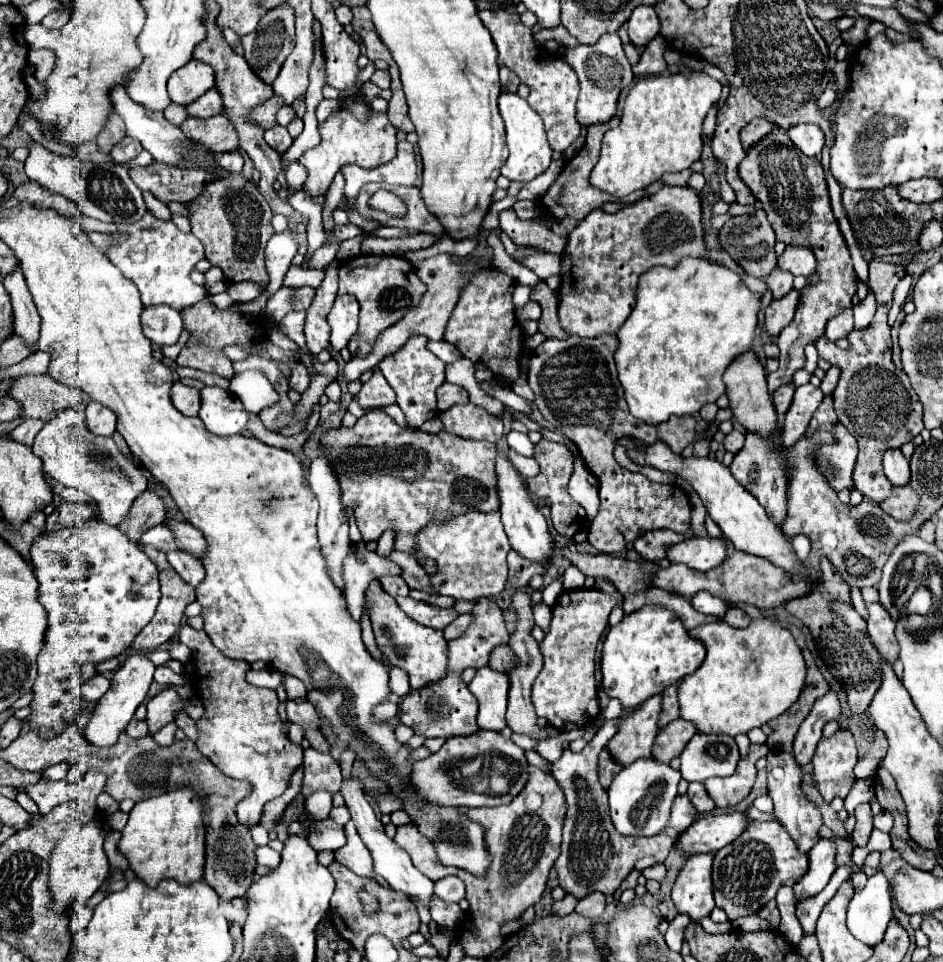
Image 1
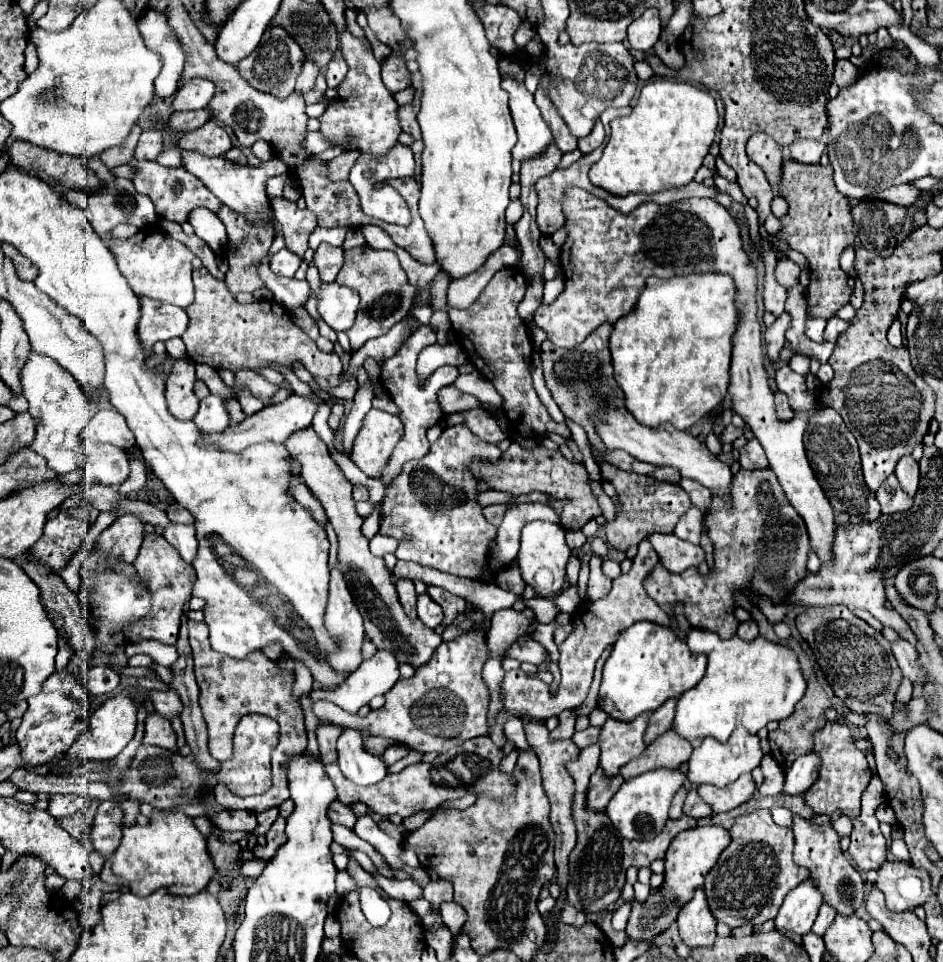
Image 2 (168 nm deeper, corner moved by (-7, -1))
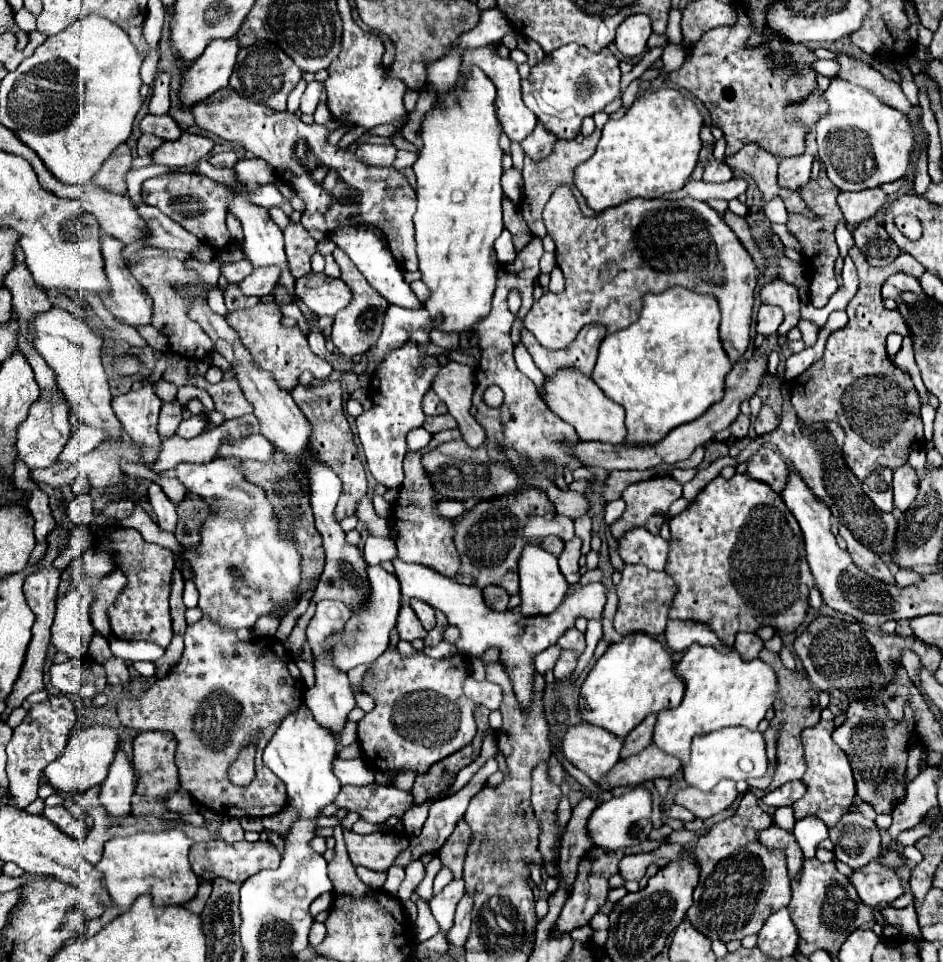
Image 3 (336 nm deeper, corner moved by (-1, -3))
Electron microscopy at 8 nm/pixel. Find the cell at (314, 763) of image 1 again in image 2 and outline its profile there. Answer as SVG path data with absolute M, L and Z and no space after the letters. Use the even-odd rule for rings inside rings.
M480 736L450 748L446 754L436 756L432 764L412 764L398 774L386 774L384 780L372 786L352 786L352 782L348 782L344 774L340 774L338 764L326 764L326 774L334 782L340 802L344 804L364 802L370 810L374 810L378 816L384 818L392 814L408 818L420 810L434 810L446 800L462 798L468 792L474 792L476 796L484 794L490 798L502 798L514 792L512 778L508 774L502 774L498 768L502 756L504 756L502 750L498 750L488 736Z

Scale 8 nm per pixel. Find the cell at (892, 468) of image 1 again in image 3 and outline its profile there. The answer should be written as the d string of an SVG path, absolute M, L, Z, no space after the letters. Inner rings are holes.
M910 464L894 470L894 506L904 512L918 494L918 474Z

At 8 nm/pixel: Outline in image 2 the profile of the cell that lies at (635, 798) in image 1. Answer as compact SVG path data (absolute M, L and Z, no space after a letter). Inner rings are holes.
M660 768L660 770L644 772L632 780L626 780L606 806L606 814L612 822L612 826L616 826L616 830L628 840L656 838L668 820L670 800L676 794L676 790L684 784L684 778L686 778L686 774L682 774L680 770Z

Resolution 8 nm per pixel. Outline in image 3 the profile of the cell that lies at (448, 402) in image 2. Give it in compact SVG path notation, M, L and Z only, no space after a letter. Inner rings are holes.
M430 390L424 400L422 400L422 410L428 414L428 416L438 416L438 414L446 414L448 408L444 406L444 402L438 398L438 394L434 390Z

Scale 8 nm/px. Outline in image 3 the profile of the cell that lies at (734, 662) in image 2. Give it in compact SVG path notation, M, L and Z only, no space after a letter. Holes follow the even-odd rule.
M692 644L676 666L676 672L686 682L684 700L680 706L658 714L654 744L664 752L678 756L682 764L690 758L690 742L694 734L708 734L728 726L744 726L756 730L764 720L766 710L778 700L780 684L770 664L760 658L744 662L736 650L720 652L714 646Z

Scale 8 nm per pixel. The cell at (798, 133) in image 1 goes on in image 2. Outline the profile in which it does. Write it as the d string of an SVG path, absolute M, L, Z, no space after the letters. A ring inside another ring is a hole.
M796 140L790 144L788 148L788 156L796 162L804 162L804 164L818 164L820 156L824 152L824 144L816 142L816 140Z

